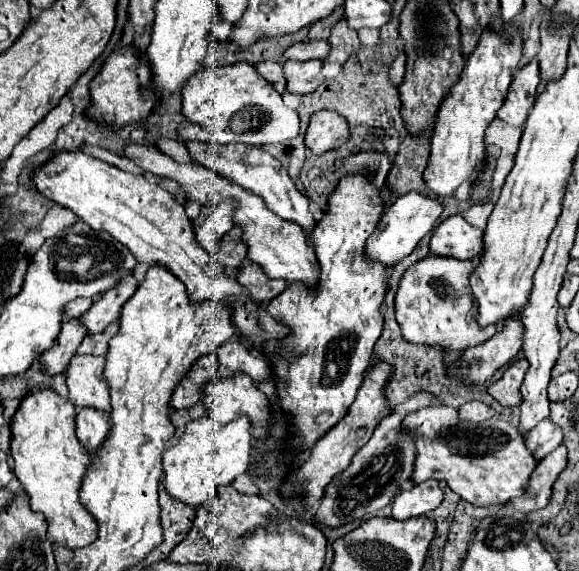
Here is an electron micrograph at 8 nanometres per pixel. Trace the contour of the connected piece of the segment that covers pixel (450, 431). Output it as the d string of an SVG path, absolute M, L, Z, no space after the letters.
M435 404L407 414L403 428L417 436L413 482L425 482L431 478L445 480L455 494L473 506L497 506L507 504L511 498L521 498L525 494L525 484L537 466L535 456L517 428L497 418L481 424L461 422L455 408Z

